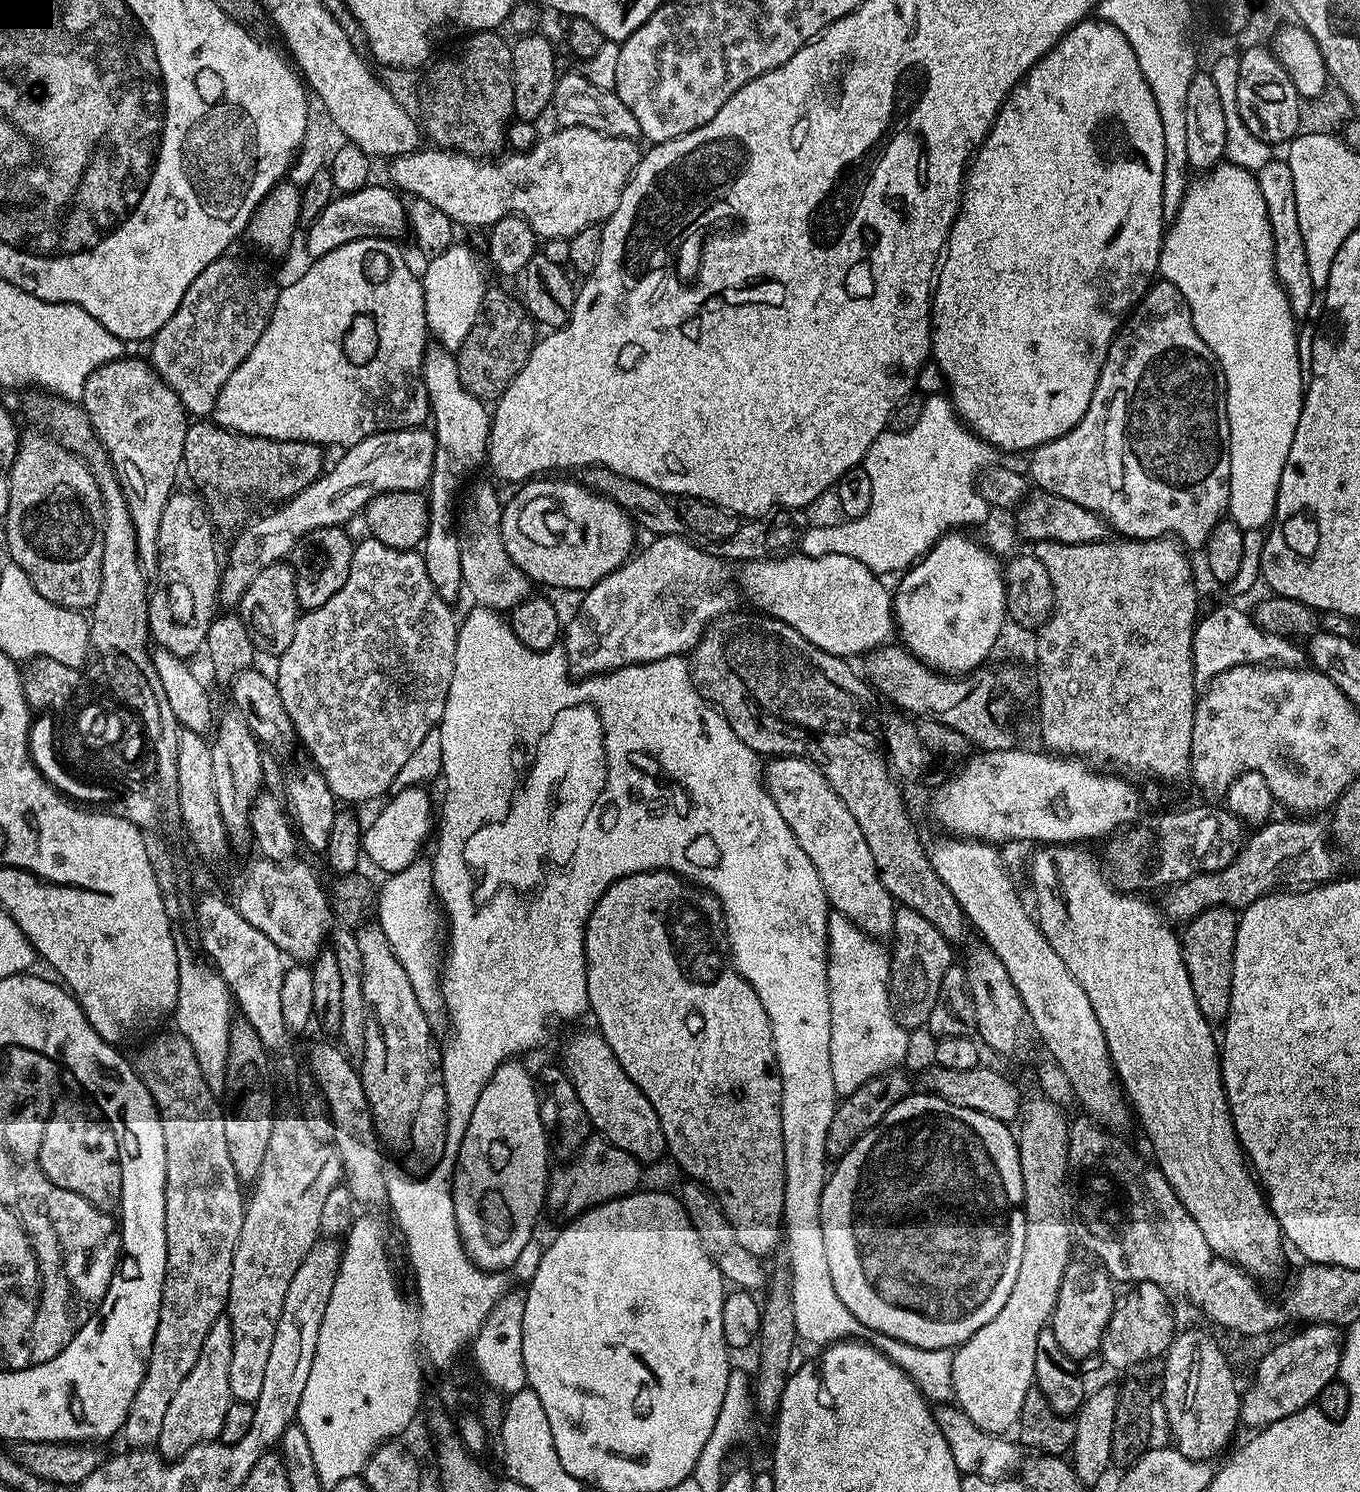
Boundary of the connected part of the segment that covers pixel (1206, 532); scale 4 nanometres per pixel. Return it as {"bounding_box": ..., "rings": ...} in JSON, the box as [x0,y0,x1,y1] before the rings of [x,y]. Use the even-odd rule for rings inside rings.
{"bounding_box":[1030,279,1230,549],"rings":[[[1166,279],[1153,283],[1144,293],[1143,300],[1136,305],[1134,311],[1124,321],[1119,332],[1112,337],[1112,345],[1104,359],[1102,370],[1098,374],[1098,382],[1094,386],[1094,394],[1090,398],[1090,406],[1086,406],[1086,414],[1066,434],[1054,438],[1050,442],[1040,444],[1031,449],[1032,472],[1030,480],[1037,489],[1045,492],[1055,492],[1057,496],[1066,498],[1070,502],[1078,502],[1078,506],[1086,506],[1086,510],[1096,512],[1104,517],[1109,525],[1117,528],[1121,537],[1129,540],[1159,540],[1161,538],[1175,538],[1181,545],[1189,549],[1203,549],[1207,545],[1210,534],[1216,524],[1228,510],[1228,479],[1230,478],[1230,450],[1228,449],[1228,419],[1224,417],[1223,393],[1212,400],[1212,404],[1192,404],[1188,412],[1180,412],[1180,368],[1216,368],[1211,353],[1204,348],[1204,344],[1196,339],[1198,330],[1194,326],[1190,314],[1188,299]]]}

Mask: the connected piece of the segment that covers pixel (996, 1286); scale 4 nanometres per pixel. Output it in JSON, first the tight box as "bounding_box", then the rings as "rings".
{"bounding_box":[822,1094,1026,1350],"rings":[[[911,1094],[897,1102],[848,1153],[835,1161],[822,1194],[822,1238],[826,1240],[826,1263],[830,1265],[830,1278],[834,1278],[834,1291],[838,1298],[842,1298],[846,1310],[850,1310],[862,1326],[878,1334],[898,1338],[898,1342],[922,1346],[922,1350],[955,1350],[978,1334],[978,1330],[982,1330],[982,1326],[986,1326],[986,1322],[1002,1310],[1006,1298],[1010,1298],[1010,1290],[1014,1290],[1014,1282],[1018,1282],[1018,1270],[1022,1270],[1022,1250],[1026,1250],[1024,1183],[1018,1140],[1005,1121],[990,1118],[990,1114],[982,1114],[973,1108],[951,1104],[938,1095],[927,1095]]]}

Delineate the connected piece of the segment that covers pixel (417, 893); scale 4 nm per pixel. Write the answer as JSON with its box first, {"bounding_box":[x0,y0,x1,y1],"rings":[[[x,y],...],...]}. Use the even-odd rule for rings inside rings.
{"bounding_box":[378,859,438,968],"rings":[[[418,859],[411,863],[406,869],[400,872],[391,873],[386,878],[386,882],[382,886],[382,894],[378,896],[378,908],[380,904],[380,926],[381,933],[384,933],[389,944],[392,947],[397,960],[400,963],[404,960],[412,960],[418,964],[422,964],[422,968],[430,968],[437,966],[438,958],[436,958],[436,946],[432,943],[432,936],[436,932],[436,920],[432,910],[432,902],[435,903],[436,895],[432,880],[432,865],[425,859]]]}

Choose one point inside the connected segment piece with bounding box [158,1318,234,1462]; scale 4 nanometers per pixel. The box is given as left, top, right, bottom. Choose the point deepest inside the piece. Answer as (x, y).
(196, 1414)

